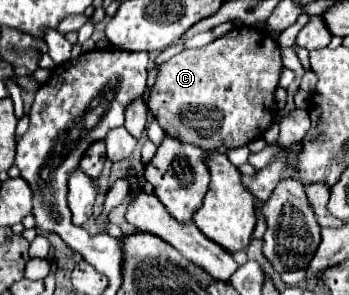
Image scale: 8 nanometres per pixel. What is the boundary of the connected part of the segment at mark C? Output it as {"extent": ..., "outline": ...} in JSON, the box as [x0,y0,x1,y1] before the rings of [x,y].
{"extent":[149,27,283,149],"outline":[[[235,27],[227,35],[217,37],[213,43],[199,49],[181,51],[163,63],[159,67],[157,83],[149,93],[149,109],[165,133],[179,137],[185,143],[199,145],[201,149],[243,147],[261,137],[263,131],[273,123],[277,113],[273,89],[279,83],[281,71],[283,63],[279,45],[267,31],[259,33],[253,27]]]}

